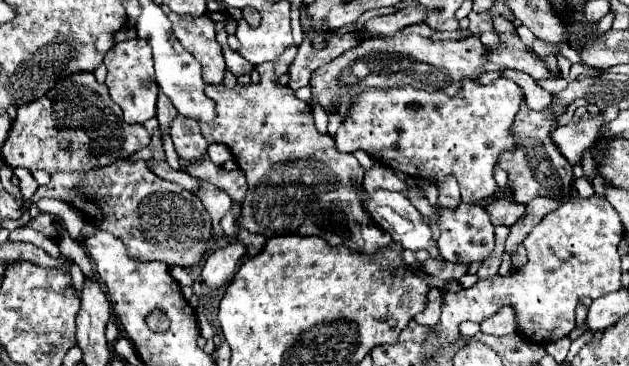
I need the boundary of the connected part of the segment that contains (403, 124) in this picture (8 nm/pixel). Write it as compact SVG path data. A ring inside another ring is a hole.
M497 78L495 82L491 82L491 84L487 84L487 86L477 86L475 82L471 82L471 80L465 80L463 82L463 90L455 96L455 98L449 98L447 94L443 94L443 92L425 92L425 90L415 90L415 88L407 88L407 86L399 86L399 88L391 88L391 90L369 90L369 92L365 92L365 94L361 94L359 96L359 102L351 108L351 116L349 116L349 120L345 120L341 126L339 126L339 130L337 130L337 136L335 136L335 144L337 144L337 148L341 150L341 152L353 152L353 150L357 150L357 148L361 148L361 150L365 150L375 162L379 162L381 166L387 166L387 168L391 168L391 170L399 170L399 172L403 172L403 174L407 174L407 176L413 176L413 178L421 178L421 180L429 180L429 182L433 182L433 184L441 184L441 182L445 182L447 180L447 176L455 176L457 178L457 182L459 182L459 188L461 188L461 196L463 196L463 202L483 202L483 200L487 200L487 198L491 198L491 196L495 196L497 194L497 190L499 190L499 186L497 186L497 182L495 182L495 178L493 178L493 168L495 168L495 164L497 164L497 158L499 158L499 154L501 152L505 152L505 150L515 150L515 140L513 140L513 134L511 134L511 126L513 126L513 120L515 120L515 114L519 112L519 108L521 108L521 104L523 104L523 100L525 100L525 94L523 94L523 88L521 86L517 86L513 80L507 80L507 78Z

